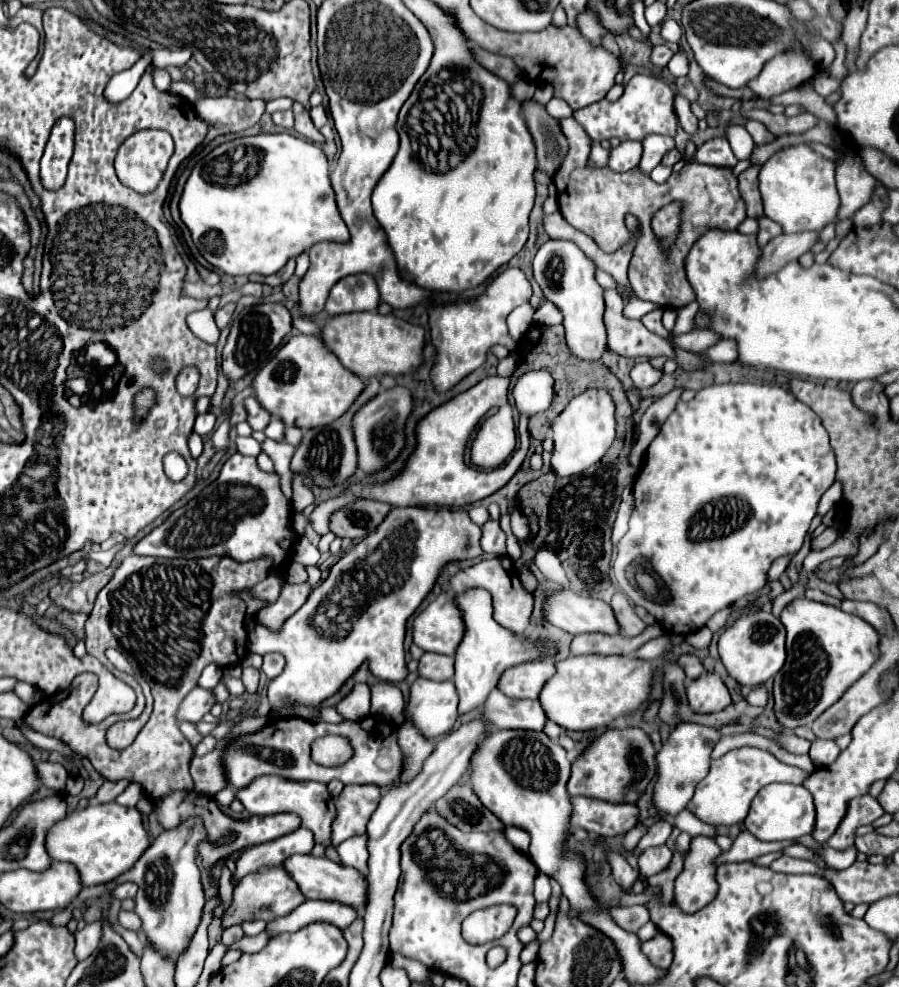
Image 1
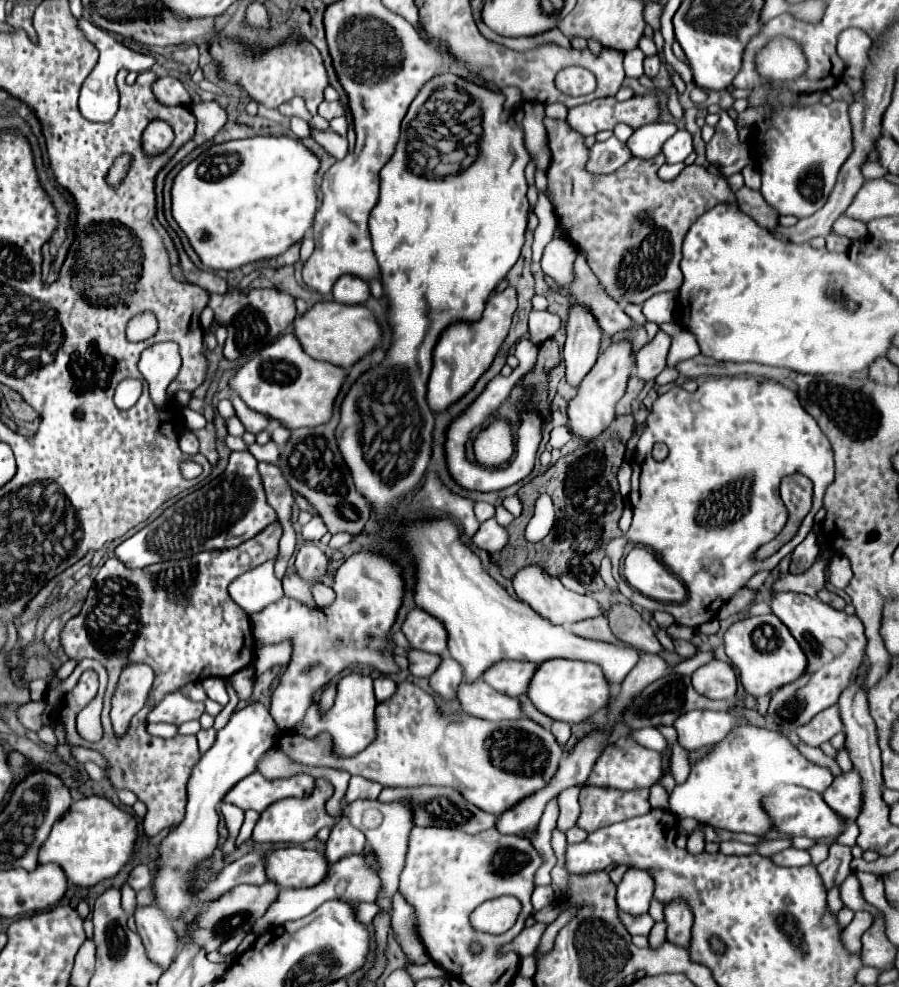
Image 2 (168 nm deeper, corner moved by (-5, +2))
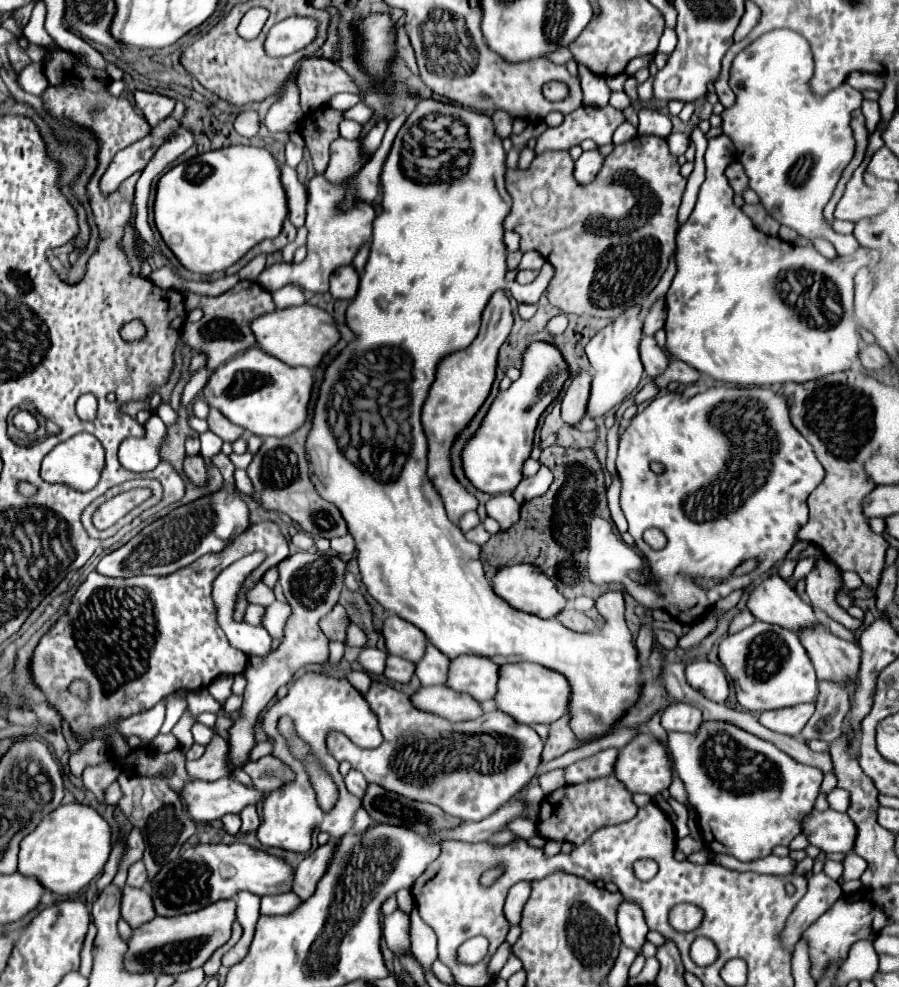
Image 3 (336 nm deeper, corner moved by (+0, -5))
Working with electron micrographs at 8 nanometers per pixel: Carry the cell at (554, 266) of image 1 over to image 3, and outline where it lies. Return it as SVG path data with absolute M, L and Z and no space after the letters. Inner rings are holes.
M580 370L568 380L566 392L562 396L562 418L566 424L576 424L586 414L586 402L590 394L590 372Z

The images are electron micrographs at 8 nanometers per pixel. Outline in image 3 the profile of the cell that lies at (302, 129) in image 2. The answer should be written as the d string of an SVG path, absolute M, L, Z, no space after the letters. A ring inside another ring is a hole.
M288 142L288 144L286 144L286 164L288 164L288 166L296 168L298 162L302 160L302 156L304 156L304 150L302 150L302 148L298 148L294 142Z

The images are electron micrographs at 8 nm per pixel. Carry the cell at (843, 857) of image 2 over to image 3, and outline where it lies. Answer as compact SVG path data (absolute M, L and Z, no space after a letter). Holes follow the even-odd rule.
M824 872L810 876L808 892L794 908L792 916L786 922L786 930L782 932L786 948L792 950L794 944L800 940L800 932L804 932L808 924L814 924L814 920L818 920L828 908L832 908L832 904L840 894L844 894L840 884L830 876L826 876Z

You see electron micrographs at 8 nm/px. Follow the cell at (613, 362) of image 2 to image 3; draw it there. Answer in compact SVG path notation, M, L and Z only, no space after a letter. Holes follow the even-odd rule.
M630 308L622 316L618 316L610 326L602 328L588 342L586 354L594 368L594 378L590 386L590 398L588 398L588 412L586 412L590 418L594 420L602 418L616 404L622 404L638 386L640 378L644 376L644 368L638 356L640 338L642 338L642 316L638 308Z

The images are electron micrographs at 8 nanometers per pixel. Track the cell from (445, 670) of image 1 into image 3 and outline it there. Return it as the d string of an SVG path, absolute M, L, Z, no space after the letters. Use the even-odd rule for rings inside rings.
M388 656L388 662L386 662L386 672L384 676L394 680L394 682L410 682L416 668L416 664L404 660L404 658L398 658L398 656Z

